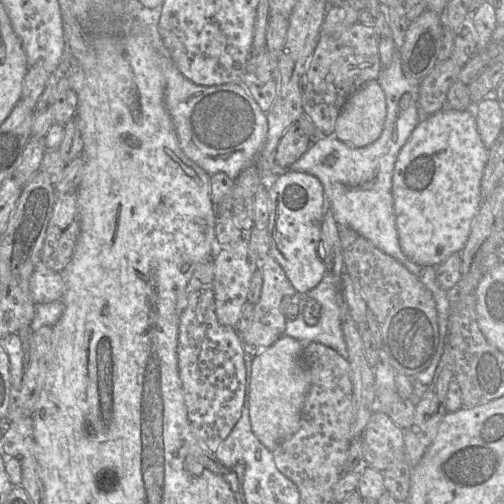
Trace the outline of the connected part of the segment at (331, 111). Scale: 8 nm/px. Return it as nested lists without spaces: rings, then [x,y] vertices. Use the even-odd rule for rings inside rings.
[[[360,22],[339,37],[321,34],[309,61],[303,85],[303,109],[320,135],[334,135],[335,123],[349,96],[369,80],[377,80],[382,65],[373,26]]]

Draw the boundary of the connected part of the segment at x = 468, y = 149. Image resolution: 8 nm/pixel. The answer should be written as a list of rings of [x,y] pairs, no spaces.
[[[445,106],[441,111],[421,120],[415,127],[410,138],[398,154],[392,176],[392,195],[399,243],[403,253],[411,261],[422,266],[438,266],[451,255],[456,253],[461,254],[469,238],[472,224],[483,202],[481,196],[481,180],[488,160],[488,151],[489,149],[483,144],[477,130],[476,117],[473,109],[455,110],[449,106]]]

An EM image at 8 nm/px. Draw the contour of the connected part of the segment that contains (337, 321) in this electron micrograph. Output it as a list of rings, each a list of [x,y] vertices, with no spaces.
[[[325,274],[321,282],[307,294],[308,300],[317,301],[321,306],[317,325],[308,326],[303,314],[294,321],[286,321],[284,335],[301,344],[320,343],[338,352],[348,361],[348,351],[342,331],[342,308],[346,300],[342,292],[342,276]]]

